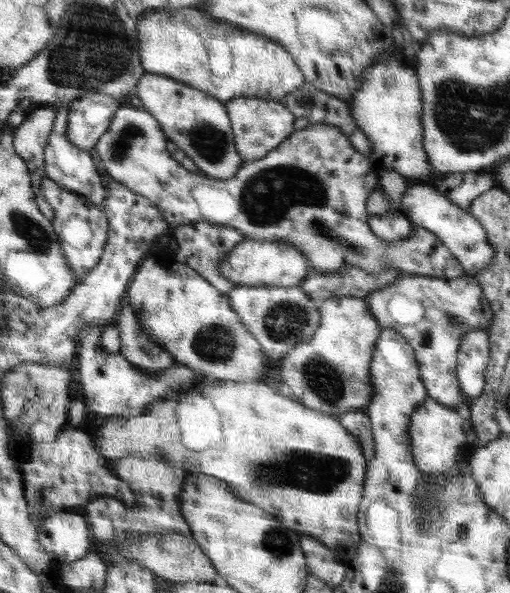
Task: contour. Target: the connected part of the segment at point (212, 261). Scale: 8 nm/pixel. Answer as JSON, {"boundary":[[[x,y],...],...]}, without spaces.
{"boundary":[[[199,220],[198,222],[191,222],[184,226],[177,226],[173,229],[171,237],[175,239],[178,246],[173,259],[183,264],[189,264],[189,266],[198,271],[202,277],[209,280],[214,287],[217,287],[218,291],[225,294],[230,294],[230,291],[237,286],[236,283],[230,282],[228,278],[220,274],[218,265],[220,265],[220,261],[226,259],[226,255],[228,255],[236,245],[246,240],[240,231],[229,226]]]}

